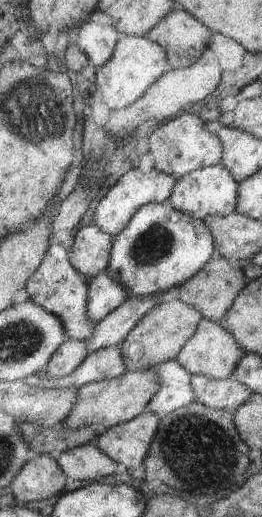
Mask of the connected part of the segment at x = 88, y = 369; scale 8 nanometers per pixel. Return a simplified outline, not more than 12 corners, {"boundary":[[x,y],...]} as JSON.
{"boundary":[[121,347],[89,354],[69,376],[42,380],[47,389],[80,389],[123,376]]}

